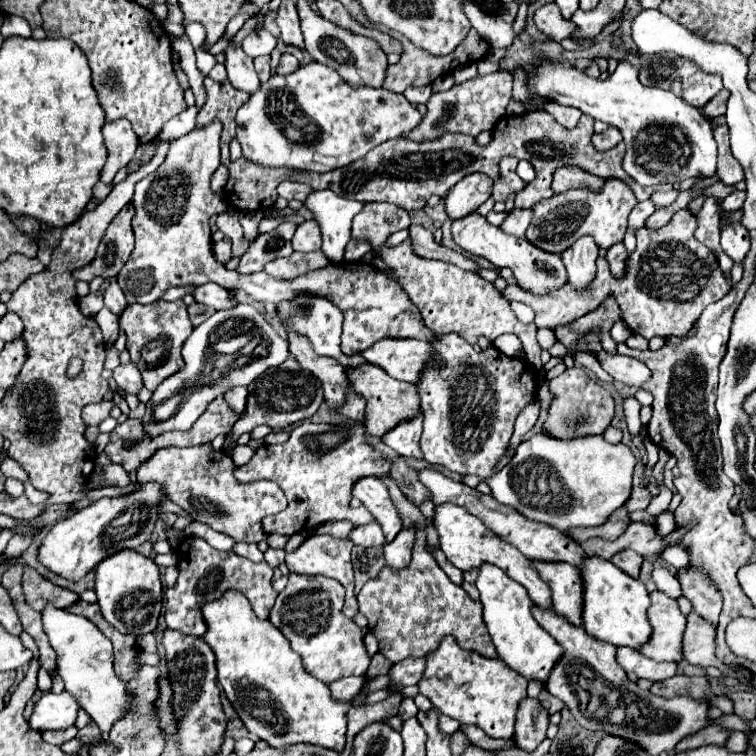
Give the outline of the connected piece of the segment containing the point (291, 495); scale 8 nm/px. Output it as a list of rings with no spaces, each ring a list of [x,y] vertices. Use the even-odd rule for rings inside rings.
[[[365,416],[359,420],[345,420],[345,424],[313,424],[313,422],[303,422],[299,424],[293,432],[291,438],[285,444],[277,444],[277,446],[263,446],[255,452],[255,456],[251,458],[249,464],[245,466],[237,466],[235,468],[235,478],[239,482],[255,482],[261,478],[267,480],[275,480],[277,484],[281,484],[289,506],[279,512],[277,516],[269,516],[263,522],[263,528],[267,534],[297,534],[301,530],[313,530],[325,522],[337,522],[337,520],[349,520],[353,524],[367,524],[373,520],[373,516],[365,510],[365,508],[353,508],[349,506],[351,502],[351,486],[365,478],[365,476],[385,476],[391,472],[391,462],[377,452],[365,438]]]

